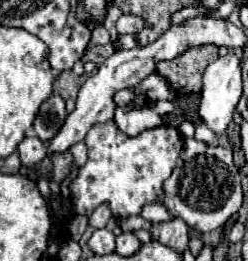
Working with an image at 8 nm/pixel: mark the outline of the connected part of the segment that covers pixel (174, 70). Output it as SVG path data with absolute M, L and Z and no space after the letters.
M215 45L191 47L171 61L159 61L155 65L155 73L159 73L177 95L199 93L203 71L217 57L219 49Z

